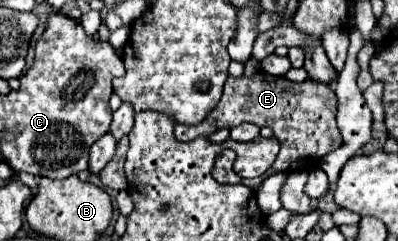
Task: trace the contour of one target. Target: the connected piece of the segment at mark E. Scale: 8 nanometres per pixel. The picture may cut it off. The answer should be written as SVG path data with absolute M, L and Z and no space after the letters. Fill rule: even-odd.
M264 71L254 73L252 77L228 77L224 85L224 95L218 103L218 107L212 111L212 117L208 115L200 125L186 127L186 125L176 125L174 135L178 141L182 139L196 139L196 137L208 137L208 125L212 123L214 127L220 127L218 123L224 125L224 121L234 121L226 125L240 125L244 121L254 121L256 125L266 125L274 131L274 137L280 141L280 153L272 167L262 175L268 177L278 171L302 171L316 167L328 153L336 151L342 145L342 135L336 127L336 107L338 107L338 97L336 93L324 85L324 83L314 83L310 79L302 83L288 81L286 77L276 77L276 75L266 75ZM216 115L238 115L236 119L224 119Z

